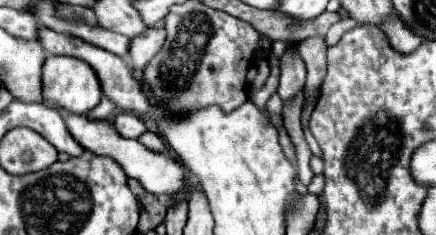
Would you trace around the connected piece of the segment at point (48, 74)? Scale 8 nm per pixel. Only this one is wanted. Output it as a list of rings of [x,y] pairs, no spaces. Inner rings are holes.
[[[49,55],[43,63],[43,105],[59,107],[69,113],[89,113],[101,101],[101,85],[95,71],[75,57],[55,57]]]

